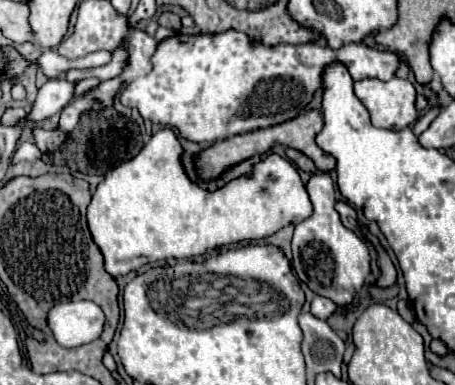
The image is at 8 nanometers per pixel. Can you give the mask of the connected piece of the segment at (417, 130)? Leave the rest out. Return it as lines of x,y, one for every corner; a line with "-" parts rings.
433,108
431,112
427,112
423,118
419,118
413,126
411,126
411,130
413,130
413,134
415,136
419,136
419,134
423,134
427,128
429,128
429,124
433,122
433,118
439,114
439,108

